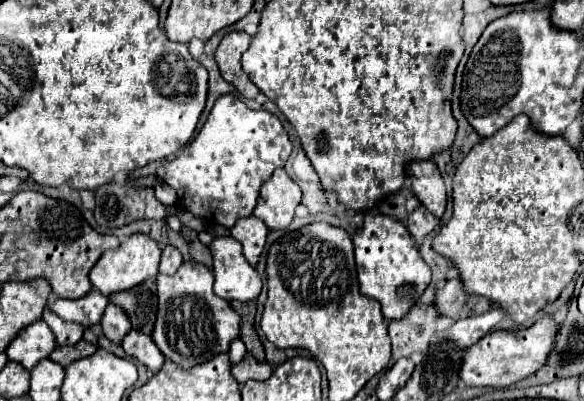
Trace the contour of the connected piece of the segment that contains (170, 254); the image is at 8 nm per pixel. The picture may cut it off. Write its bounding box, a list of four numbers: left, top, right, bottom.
[159,246,183,274]

